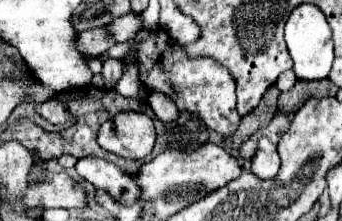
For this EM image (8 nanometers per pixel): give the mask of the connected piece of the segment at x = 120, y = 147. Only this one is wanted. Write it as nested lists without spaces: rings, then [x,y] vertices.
[[[119,113],[99,129],[99,145],[125,159],[145,159],[155,147],[155,127],[145,113]]]

